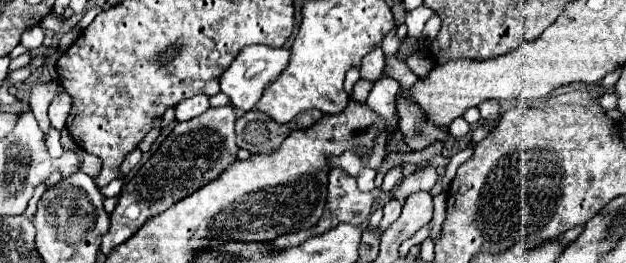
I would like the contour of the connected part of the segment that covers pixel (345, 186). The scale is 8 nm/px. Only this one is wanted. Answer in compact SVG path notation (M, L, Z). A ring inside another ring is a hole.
M331 169L327 185L327 205L323 217L317 225L307 231L291 233L291 237L277 237L273 245L299 245L313 235L321 235L343 221L361 227L373 209L373 195L357 189L355 177L347 175L343 169Z

